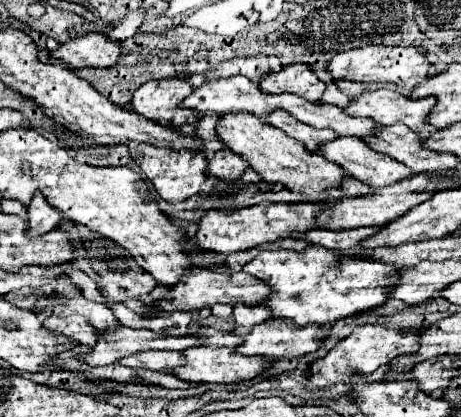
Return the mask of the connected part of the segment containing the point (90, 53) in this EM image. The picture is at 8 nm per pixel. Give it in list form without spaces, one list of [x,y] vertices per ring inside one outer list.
[[[89,33],[49,51],[51,57],[65,61],[73,69],[113,67],[121,55],[119,43],[109,41],[105,33]]]

